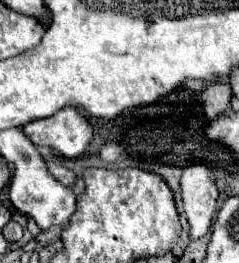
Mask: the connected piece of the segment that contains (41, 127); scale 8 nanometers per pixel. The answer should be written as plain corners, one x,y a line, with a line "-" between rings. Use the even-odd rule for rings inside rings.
61,108
55,116
29,122
23,132
33,144
55,148
67,158
79,158
93,136
87,118
73,108

